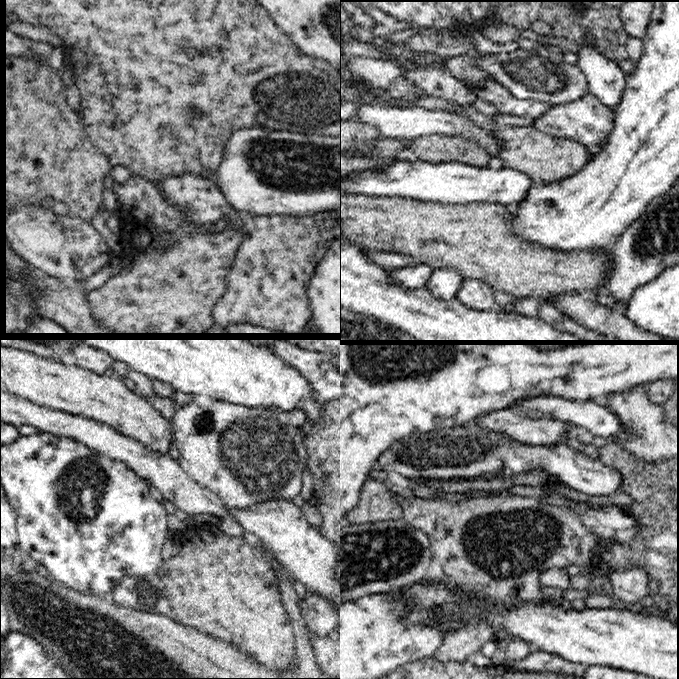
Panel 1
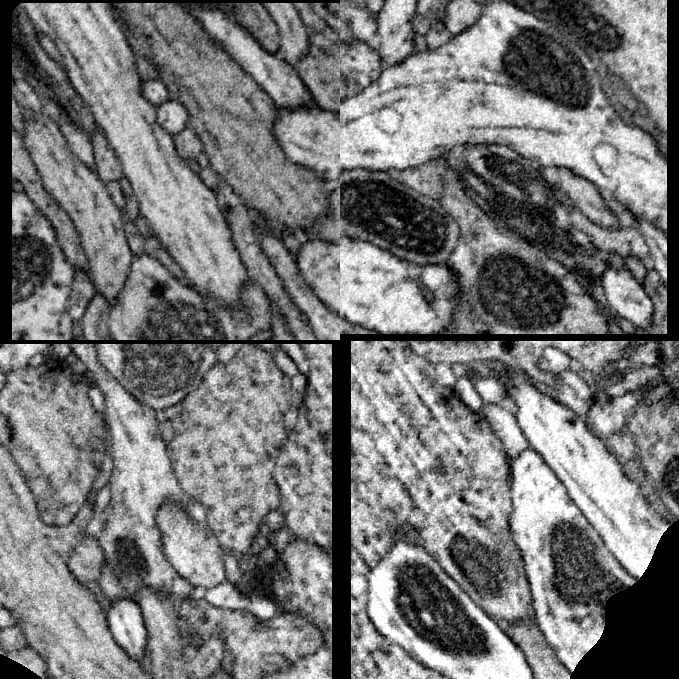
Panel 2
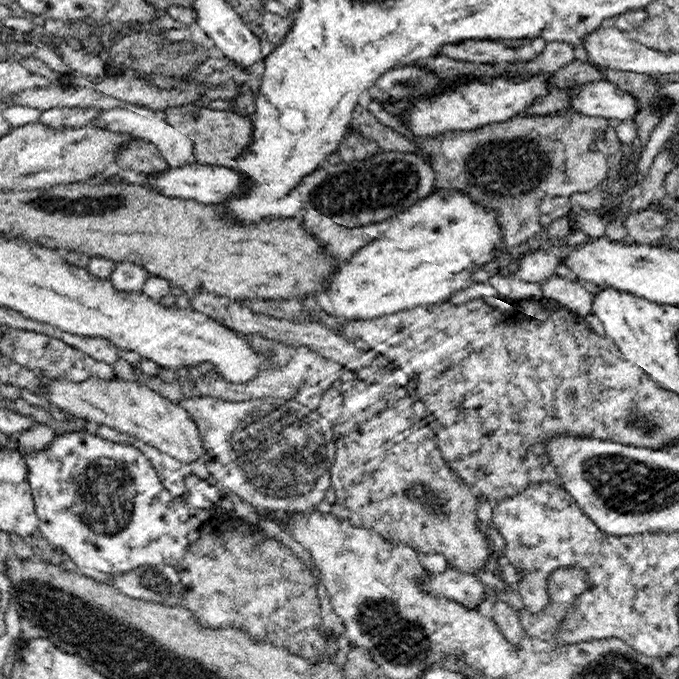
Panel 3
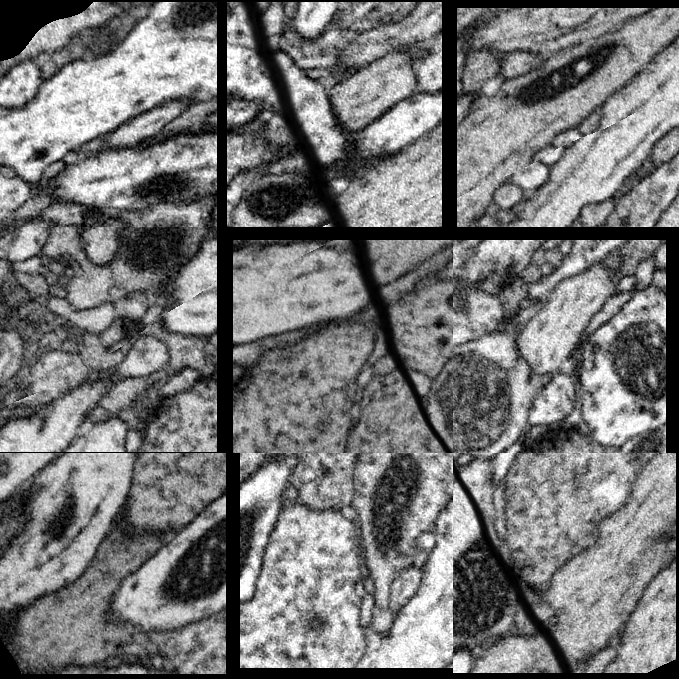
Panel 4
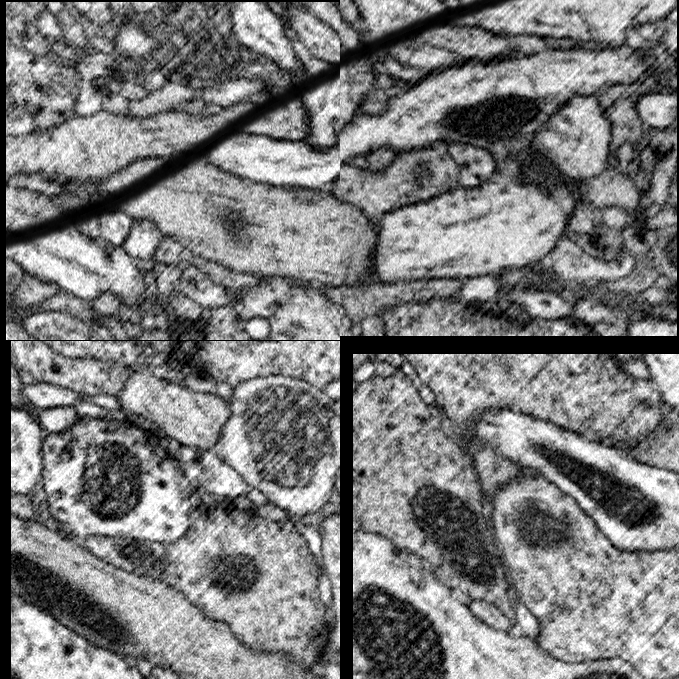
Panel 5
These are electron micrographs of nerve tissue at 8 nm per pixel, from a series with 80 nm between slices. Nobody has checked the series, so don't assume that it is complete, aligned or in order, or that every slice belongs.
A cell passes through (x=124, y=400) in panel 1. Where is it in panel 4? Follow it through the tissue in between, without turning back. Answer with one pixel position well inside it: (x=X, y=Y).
(x=548, y=338)

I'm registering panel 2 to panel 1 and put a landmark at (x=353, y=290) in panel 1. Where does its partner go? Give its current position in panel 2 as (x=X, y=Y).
(x=89, y=63)

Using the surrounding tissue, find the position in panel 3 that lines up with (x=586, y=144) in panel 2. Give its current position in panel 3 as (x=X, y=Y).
(x=460, y=10)

